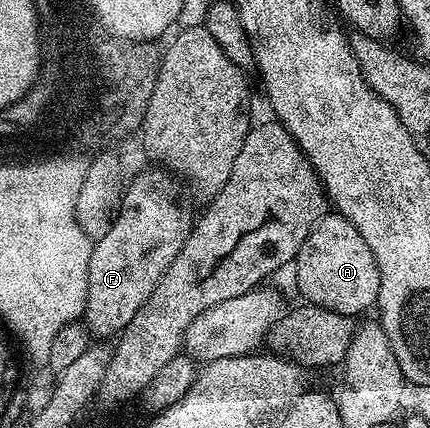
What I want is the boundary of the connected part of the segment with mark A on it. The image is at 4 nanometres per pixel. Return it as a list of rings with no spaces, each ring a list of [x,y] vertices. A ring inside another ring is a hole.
[[[327,212],[308,232],[296,259],[298,290],[311,306],[358,316],[378,301],[380,268],[357,228],[337,212]]]

